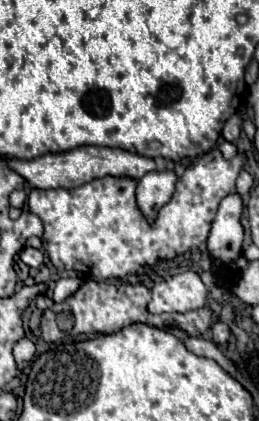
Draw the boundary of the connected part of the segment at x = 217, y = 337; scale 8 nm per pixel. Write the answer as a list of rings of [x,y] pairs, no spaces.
[[[216,320],[212,326],[210,326],[210,332],[212,332],[212,340],[216,344],[226,344],[228,342],[228,336],[230,336],[230,328],[226,322],[220,322]]]

